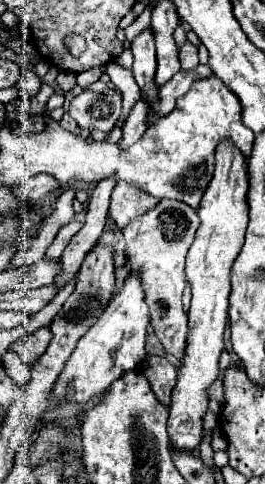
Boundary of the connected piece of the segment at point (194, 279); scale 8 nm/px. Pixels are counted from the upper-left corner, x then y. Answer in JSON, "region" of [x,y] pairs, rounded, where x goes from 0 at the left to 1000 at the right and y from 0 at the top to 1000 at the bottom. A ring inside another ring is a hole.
{"region":[[[842,287],[811,308],[811,357],[766,399],[751,452],[758,465],[736,498],[698,531],[706,581],[728,597],[713,634],[713,696],[691,754],[675,762],[668,795],[653,804],[630,895],[675,932],[721,932],[758,915],[766,857],[781,849],[781,800],[826,775],[826,733],[842,725],[842,692],[857,676],[857,638],[872,605],[872,548],[902,527],[932,473],[932,329],[917,316]]]}

